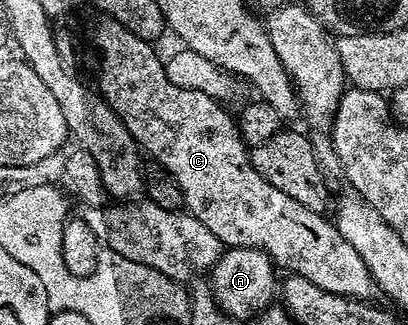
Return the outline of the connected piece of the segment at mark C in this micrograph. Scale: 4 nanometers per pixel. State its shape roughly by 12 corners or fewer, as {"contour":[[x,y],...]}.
{"contour":[[100,18],[103,100],[221,245],[375,301],[324,212],[254,170],[219,100]]}

